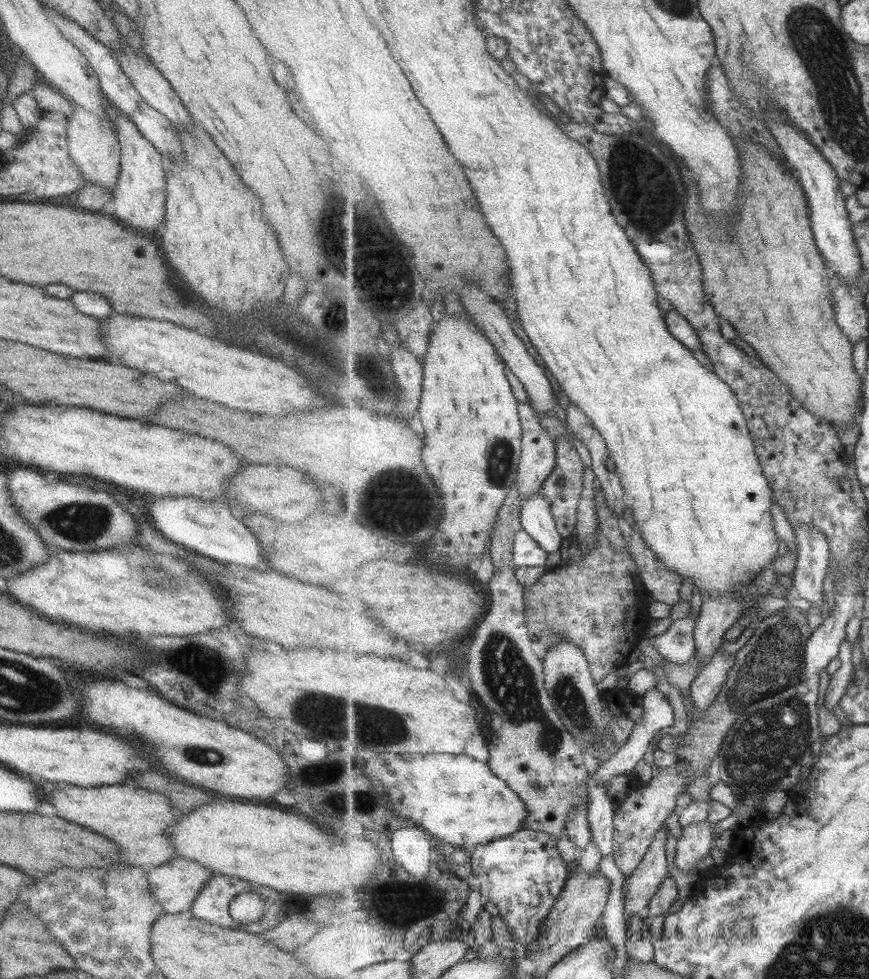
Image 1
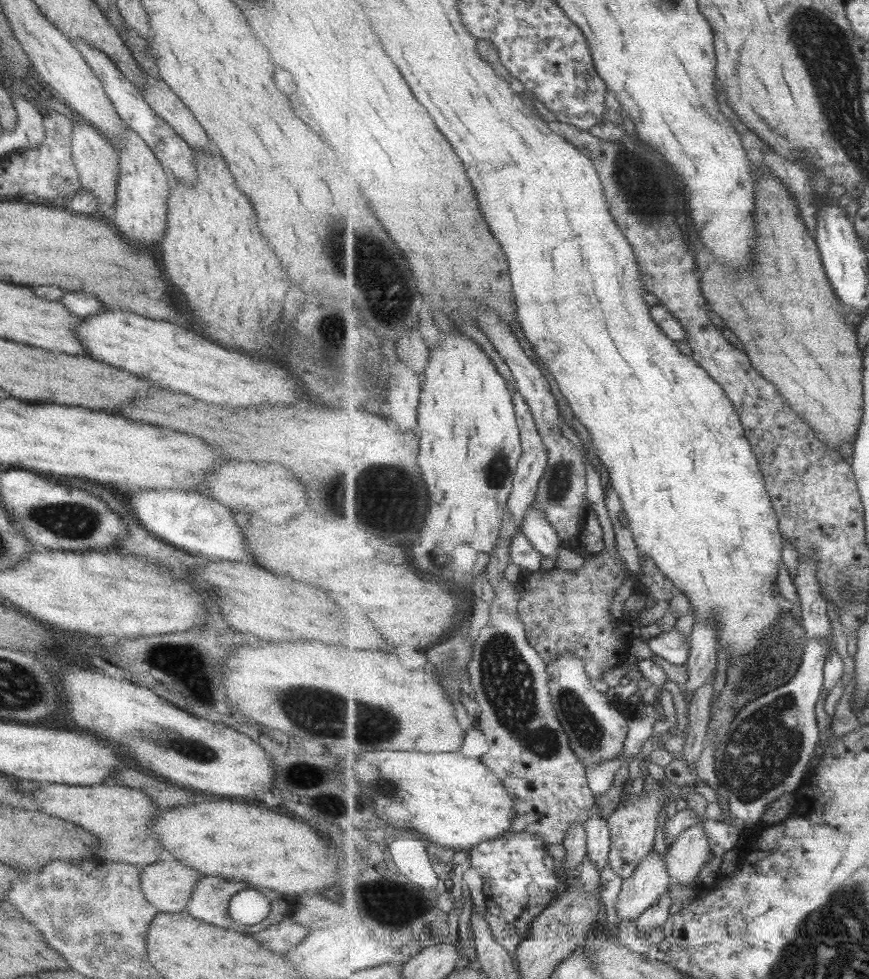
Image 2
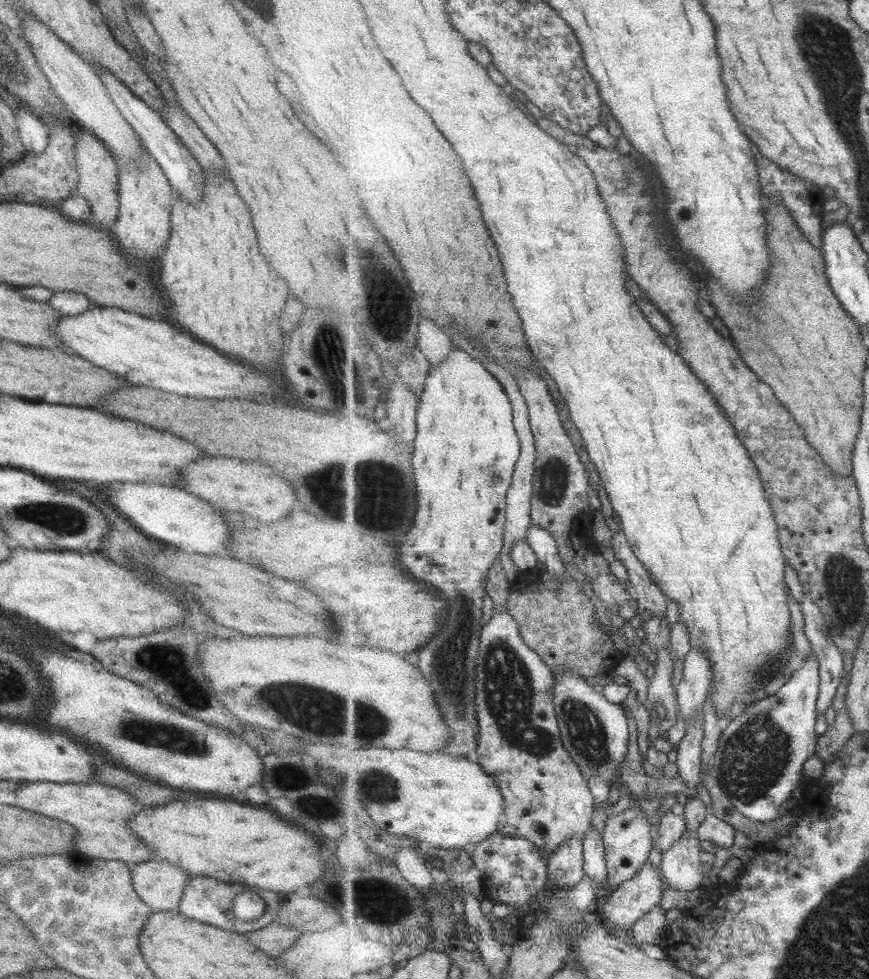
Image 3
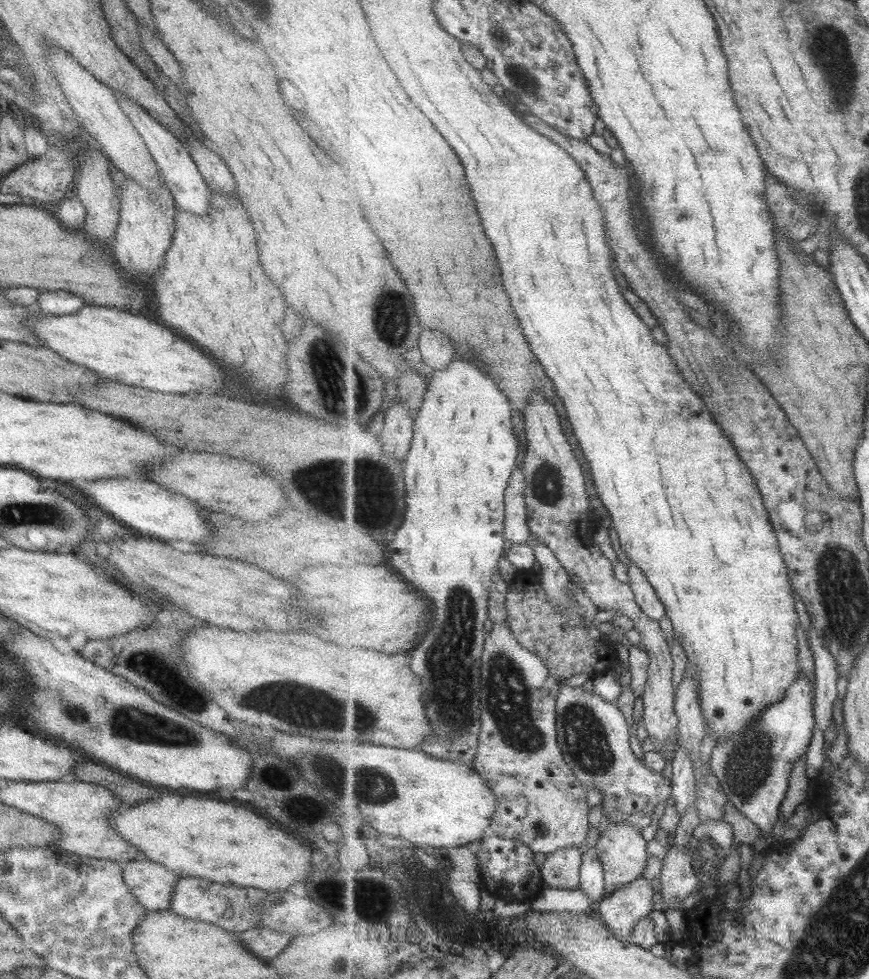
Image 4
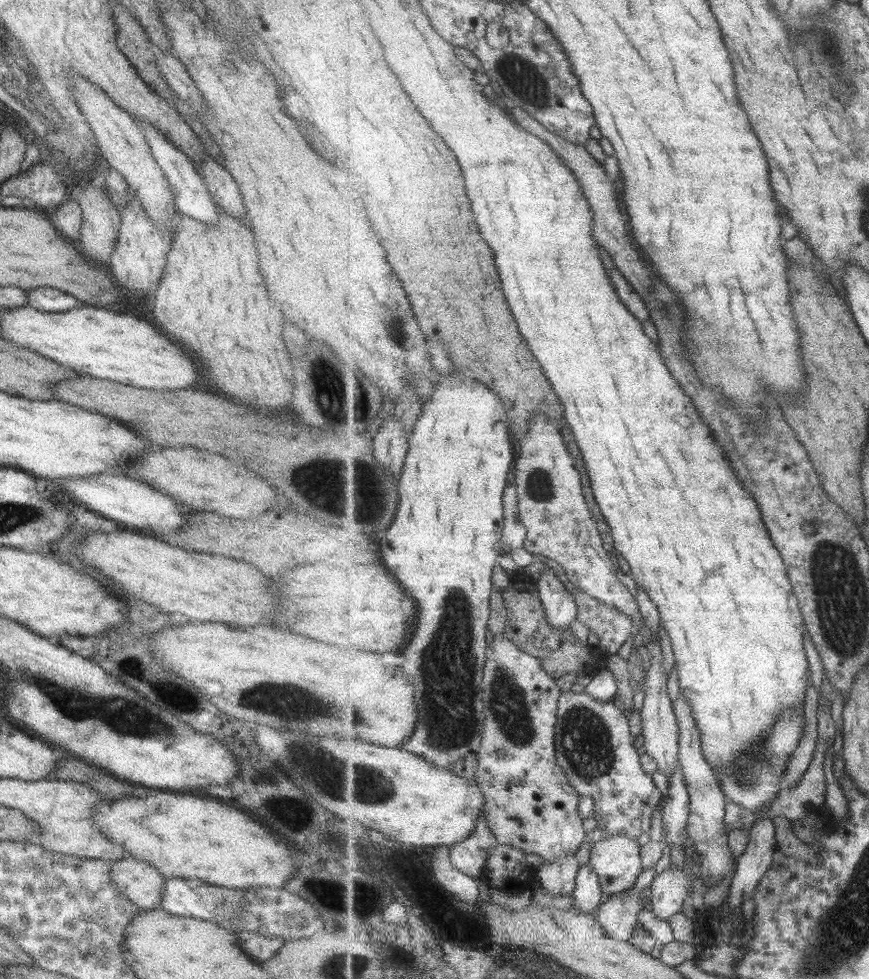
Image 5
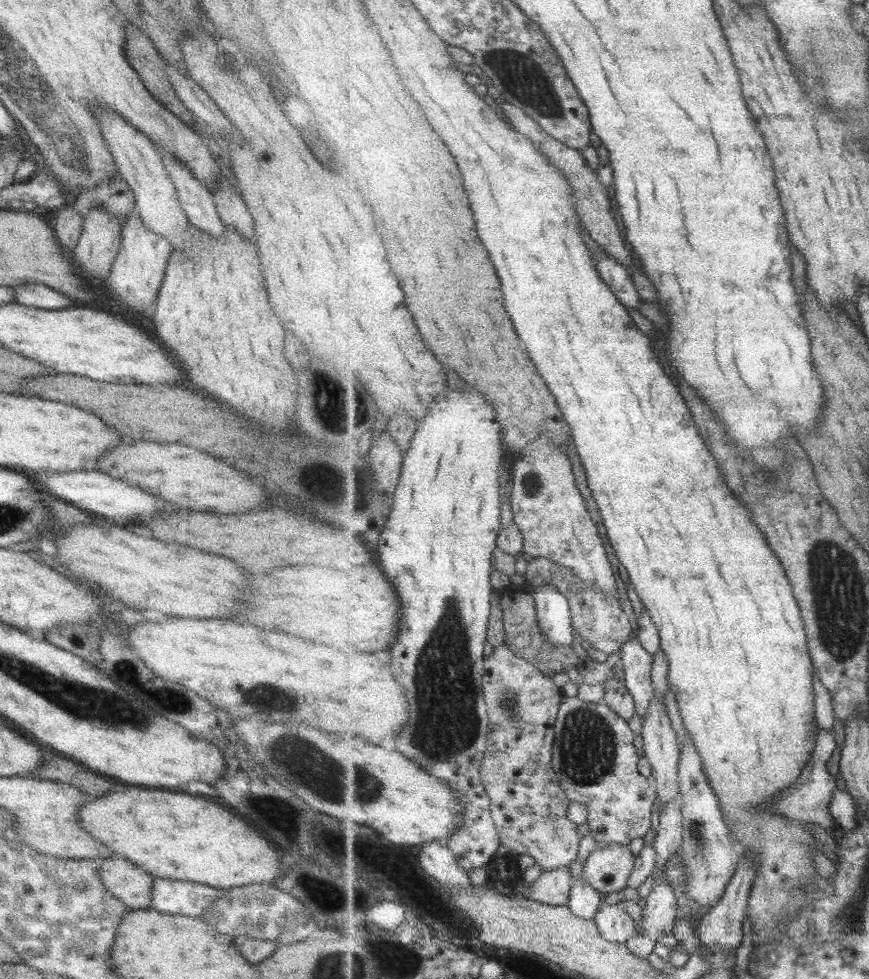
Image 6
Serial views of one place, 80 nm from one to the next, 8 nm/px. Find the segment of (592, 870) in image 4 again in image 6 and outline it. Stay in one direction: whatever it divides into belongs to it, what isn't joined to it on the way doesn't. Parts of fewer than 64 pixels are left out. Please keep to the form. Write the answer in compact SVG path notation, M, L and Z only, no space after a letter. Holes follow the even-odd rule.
M582 876L574 881L568 907L581 918L593 921L604 905L604 894L595 890Z

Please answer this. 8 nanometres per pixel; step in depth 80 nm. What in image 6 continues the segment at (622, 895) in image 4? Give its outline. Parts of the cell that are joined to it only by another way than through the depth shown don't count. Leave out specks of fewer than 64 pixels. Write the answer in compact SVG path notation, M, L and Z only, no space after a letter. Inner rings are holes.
M604 904L594 921L603 937L611 942L626 944L638 935L638 924L617 904Z

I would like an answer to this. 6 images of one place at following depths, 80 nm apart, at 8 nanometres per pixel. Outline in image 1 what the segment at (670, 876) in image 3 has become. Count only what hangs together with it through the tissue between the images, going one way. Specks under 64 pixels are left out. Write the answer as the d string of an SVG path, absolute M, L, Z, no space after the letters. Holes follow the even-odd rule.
M709 821L683 828L682 835L677 840L674 857L674 863L679 870L685 870L685 872L697 870L695 866L699 864L699 860L707 856L711 848L715 847L712 832L712 824Z

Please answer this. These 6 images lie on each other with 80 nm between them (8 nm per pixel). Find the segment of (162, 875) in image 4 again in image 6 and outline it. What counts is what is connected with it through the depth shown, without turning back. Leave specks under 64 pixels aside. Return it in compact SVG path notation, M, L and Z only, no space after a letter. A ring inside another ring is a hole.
M111 855L102 860L96 873L108 893L123 902L127 908L149 908L153 876L142 868Z

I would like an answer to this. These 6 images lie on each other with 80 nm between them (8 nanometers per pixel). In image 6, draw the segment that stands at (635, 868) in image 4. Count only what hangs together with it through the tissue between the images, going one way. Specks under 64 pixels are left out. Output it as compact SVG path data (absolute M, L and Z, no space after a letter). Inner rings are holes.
M627 845L596 848L585 861L582 878L602 894L627 888L635 864Z

